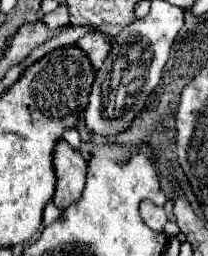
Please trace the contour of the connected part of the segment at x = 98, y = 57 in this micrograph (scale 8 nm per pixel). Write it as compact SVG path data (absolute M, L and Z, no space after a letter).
M93 31L93 33L83 35L83 37L81 37L75 45L77 45L77 47L81 47L81 49L89 55L89 59L91 59L93 67L95 67L95 69L99 69L99 67L103 65L105 57L109 55L109 49L111 49L111 39L107 39L103 33Z

